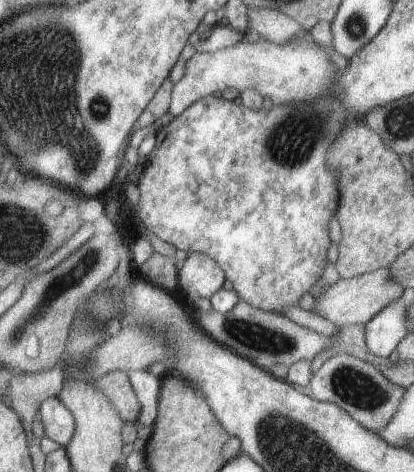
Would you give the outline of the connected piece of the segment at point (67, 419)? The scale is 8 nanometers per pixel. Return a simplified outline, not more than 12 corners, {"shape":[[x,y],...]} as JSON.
{"shape":[[58,396],[43,402],[48,436],[68,447],[76,421]]}

